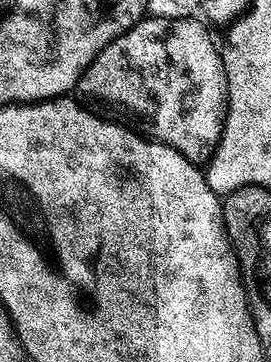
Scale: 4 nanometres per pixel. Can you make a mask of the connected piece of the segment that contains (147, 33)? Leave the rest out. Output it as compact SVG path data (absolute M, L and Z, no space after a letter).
M146 16L123 35L107 43L99 55L95 55L95 59L83 71L79 82L80 92L102 101L111 112L118 113L113 115L124 119L152 140L178 149L187 160L208 162L221 138L225 126L225 104L229 101L225 64L221 62L222 50L219 45L217 49L208 28L210 26L196 16L183 19Z

